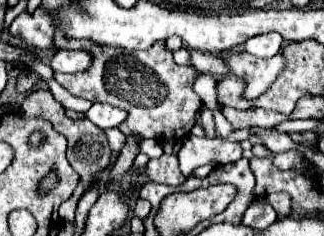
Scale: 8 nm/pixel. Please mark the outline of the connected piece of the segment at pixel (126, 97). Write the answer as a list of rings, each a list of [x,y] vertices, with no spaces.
[[[55,31],[55,45],[65,45],[67,49],[85,47],[93,55],[93,63],[87,71],[65,75],[55,73],[55,79],[75,97],[89,99],[91,103],[109,103],[127,111],[127,119],[119,125],[123,135],[139,133],[143,137],[153,137],[159,141],[181,139],[187,135],[185,129],[195,125],[195,113],[203,107],[201,97],[193,91],[195,79],[201,75],[191,65],[177,65],[165,41],[155,41],[145,51],[129,51],[123,47],[109,47],[93,43],[91,39],[73,39],[63,31]]]

